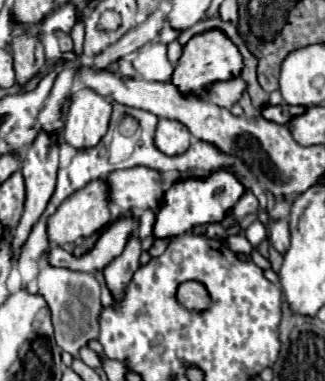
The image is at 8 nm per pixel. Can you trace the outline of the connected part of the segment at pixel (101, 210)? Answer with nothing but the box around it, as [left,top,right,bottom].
[47,180,111,246]

